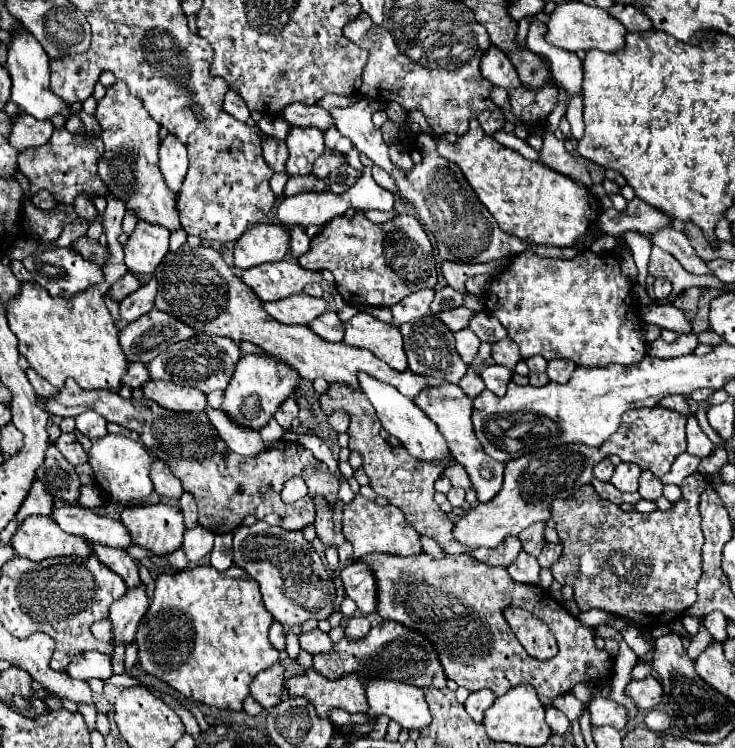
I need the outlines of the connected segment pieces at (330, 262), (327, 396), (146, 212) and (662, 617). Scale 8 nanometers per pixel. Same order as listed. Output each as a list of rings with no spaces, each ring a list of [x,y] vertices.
[[[357,212],[353,218],[337,216],[311,240],[311,248],[299,258],[299,264],[307,270],[329,270],[335,276],[337,292],[351,306],[389,308],[405,296],[437,284],[431,242],[419,220],[407,214],[385,224],[371,224],[363,212]]]
[[[329,384],[329,390],[321,394],[321,408],[325,414],[331,414],[335,410],[347,410],[351,414],[351,424],[349,424],[349,448],[361,452],[363,456],[363,470],[369,476],[369,486],[375,490],[377,496],[383,496],[389,500],[389,504],[397,506],[403,514],[409,526],[413,526],[419,534],[425,534],[433,538],[439,546],[445,548],[447,554],[469,554],[475,556],[477,560],[491,564],[491,566],[503,566],[507,568],[515,556],[521,550],[519,538],[507,538],[495,548],[477,548],[477,550],[467,550],[465,546],[457,544],[453,538],[453,522],[447,518],[447,514],[439,508],[439,504],[433,500],[433,484],[435,480],[443,474],[439,464],[423,464],[423,460],[415,460],[403,446],[391,446],[381,434],[381,424],[379,418],[375,416],[375,408],[371,408],[369,400],[363,396],[363,392],[355,392],[355,388],[347,388],[345,384]]]
[[[115,82],[111,88],[107,88],[107,94],[103,100],[99,100],[97,104],[97,112],[95,118],[99,120],[103,132],[101,132],[101,140],[105,144],[105,154],[99,160],[99,176],[101,180],[107,184],[109,192],[119,196],[127,210],[133,210],[137,214],[137,218],[143,218],[151,224],[159,224],[165,226],[169,230],[177,230],[181,228],[179,224],[179,212],[177,212],[177,196],[167,188],[161,170],[157,166],[159,162],[159,124],[149,116],[149,112],[145,110],[143,102],[135,96],[131,96],[127,84],[123,82]]]
[[[699,472],[687,476],[679,488],[681,500],[667,512],[655,510],[649,514],[623,512],[617,504],[603,500],[591,484],[585,484],[567,500],[555,500],[551,518],[561,538],[563,554],[559,562],[551,566],[551,572],[559,584],[573,586],[573,598],[581,612],[599,608],[655,628],[659,624],[671,624],[669,620],[681,618],[683,612],[695,604],[703,546],[697,508],[699,496],[705,490],[703,476]]]

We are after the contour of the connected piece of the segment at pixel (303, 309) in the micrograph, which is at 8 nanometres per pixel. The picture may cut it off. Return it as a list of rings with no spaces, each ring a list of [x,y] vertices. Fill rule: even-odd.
[[[297,292],[295,296],[287,296],[279,302],[267,302],[265,310],[281,324],[309,324],[313,318],[327,310],[327,302],[323,298],[313,298],[305,292]]]

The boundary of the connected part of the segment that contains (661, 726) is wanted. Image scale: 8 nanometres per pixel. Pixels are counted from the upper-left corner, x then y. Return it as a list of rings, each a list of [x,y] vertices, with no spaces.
[[[651,710],[651,712],[647,712],[647,716],[645,716],[645,724],[647,724],[647,728],[649,730],[653,730],[653,732],[663,732],[663,730],[669,730],[669,716],[665,714],[665,712],[661,712],[661,710]]]

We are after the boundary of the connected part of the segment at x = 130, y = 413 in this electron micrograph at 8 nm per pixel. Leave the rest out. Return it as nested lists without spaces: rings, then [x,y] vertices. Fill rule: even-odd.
[[[75,380],[59,390],[51,398],[37,400],[45,406],[47,412],[55,416],[77,416],[85,410],[99,412],[107,422],[115,422],[129,430],[135,430],[141,436],[141,442],[153,450],[153,456],[163,460],[171,472],[181,480],[183,490],[191,492],[199,508],[199,524],[213,534],[227,534],[241,526],[243,518],[253,514],[257,520],[263,520],[271,526],[281,526],[285,530],[303,530],[315,520],[313,498],[321,496],[327,500],[329,508],[335,510],[339,480],[327,468],[325,462],[317,460],[307,448],[297,442],[279,440],[273,448],[267,448],[259,456],[239,456],[227,448],[227,444],[215,432],[215,426],[209,422],[205,412],[167,412],[151,400],[123,400],[117,392],[107,390],[83,390]],[[299,476],[305,480],[309,492],[295,504],[281,502],[283,484]]]

